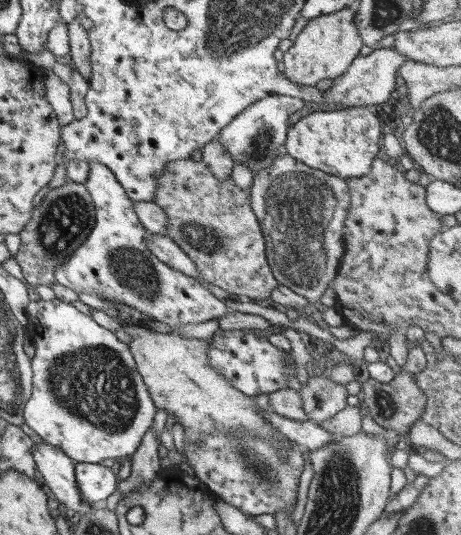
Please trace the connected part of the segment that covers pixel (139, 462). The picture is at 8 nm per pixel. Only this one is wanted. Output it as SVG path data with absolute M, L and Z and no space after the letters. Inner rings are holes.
M149 426L149 430L143 435L136 452L129 457L131 458L129 476L126 479L119 480L116 484L120 497L132 492L132 490L149 486L160 469L159 454L157 452L159 444L155 435L151 432L152 427Z

